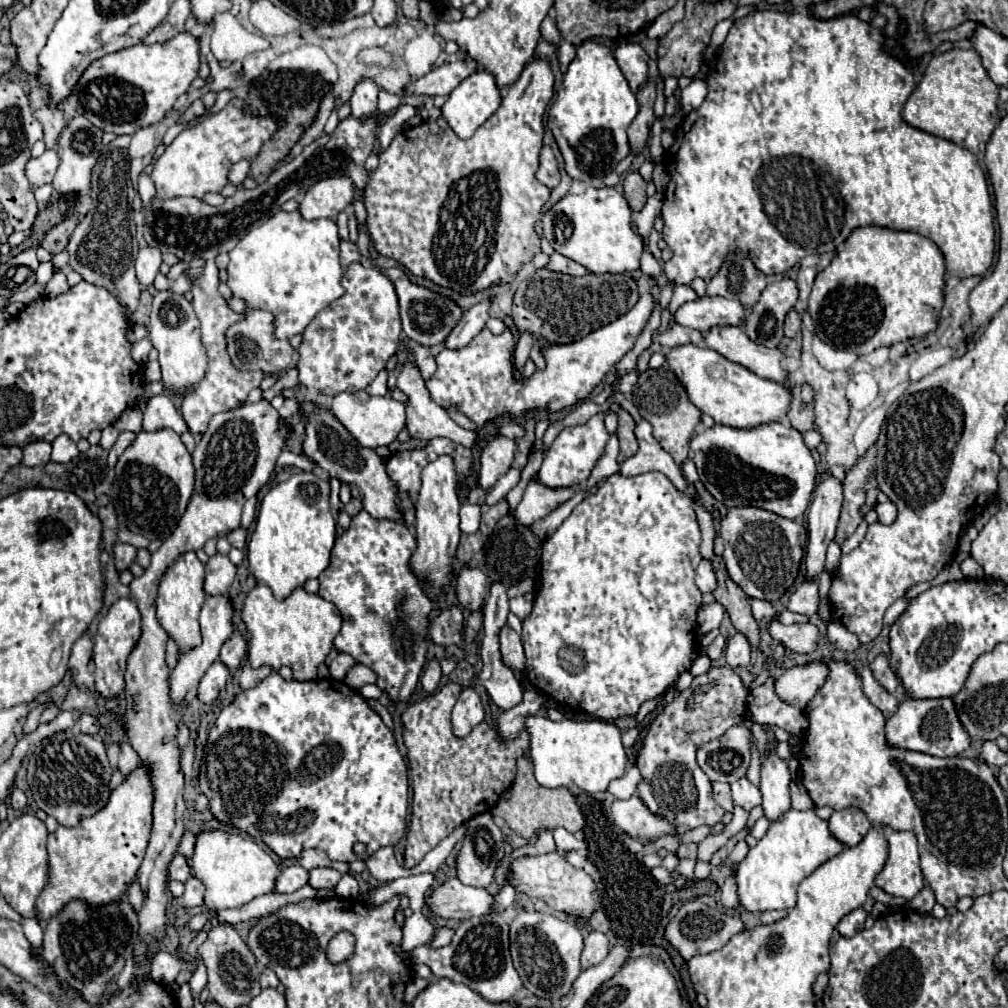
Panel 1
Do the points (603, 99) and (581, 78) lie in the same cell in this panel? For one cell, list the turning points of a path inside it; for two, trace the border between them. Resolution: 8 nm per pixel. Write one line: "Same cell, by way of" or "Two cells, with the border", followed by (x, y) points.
Same cell, by way of (606, 99), (603, 80)

